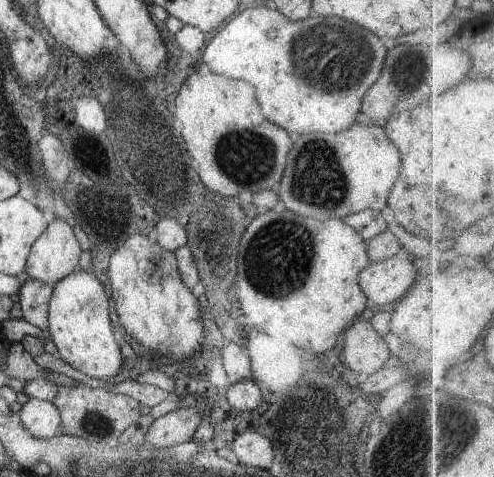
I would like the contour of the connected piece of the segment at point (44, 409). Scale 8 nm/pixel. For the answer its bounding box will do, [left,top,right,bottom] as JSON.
[18,398,61,439]

